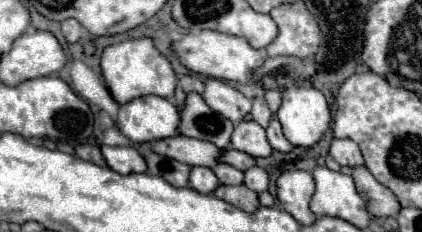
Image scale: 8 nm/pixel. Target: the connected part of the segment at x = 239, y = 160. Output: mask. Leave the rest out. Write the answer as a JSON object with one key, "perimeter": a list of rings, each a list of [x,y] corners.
{"perimeter":[[[228,148],[228,156],[224,156],[224,160],[220,160],[220,162],[232,164],[232,166],[236,166],[240,170],[248,170],[248,168],[252,168],[256,164],[252,156],[248,156],[246,152],[238,152],[234,148]]]}

